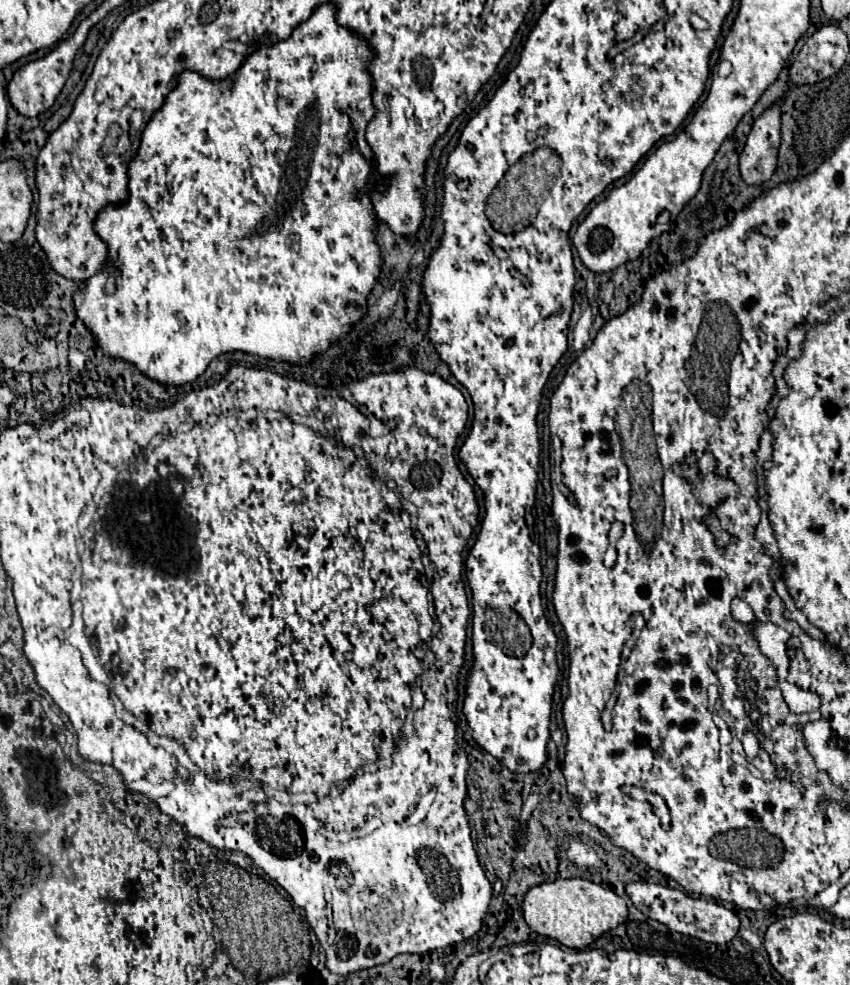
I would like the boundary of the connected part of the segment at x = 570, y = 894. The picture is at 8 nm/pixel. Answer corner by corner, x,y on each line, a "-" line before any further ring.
556,879
552,883
540,883
532,887
524,901
522,913
530,929
542,937
560,941
566,947
582,949
590,945
602,933
614,929
628,915
626,901
610,889
588,879

